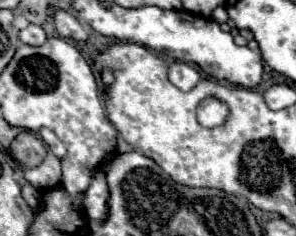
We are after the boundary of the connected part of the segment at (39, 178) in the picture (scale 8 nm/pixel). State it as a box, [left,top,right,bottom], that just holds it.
[25,150,61,190]

